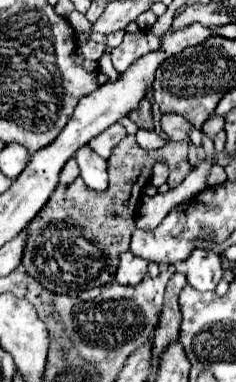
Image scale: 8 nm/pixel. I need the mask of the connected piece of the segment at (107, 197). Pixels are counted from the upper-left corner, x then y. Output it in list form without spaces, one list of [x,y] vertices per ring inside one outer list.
[[[170,141],[168,145],[164,145],[160,149],[152,149],[152,151],[140,149],[140,157],[126,157],[124,149],[120,153],[120,149],[116,147],[108,159],[108,181],[110,181],[108,191],[88,191],[88,187],[84,187],[84,181],[80,177],[70,185],[58,185],[56,191],[52,193],[52,197],[48,199],[48,203],[40,209],[40,213],[24,229],[24,233],[26,233],[26,245],[24,245],[24,255],[22,255],[24,271],[52,293],[78,293],[82,289],[88,289],[94,285],[104,285],[104,283],[112,281],[114,273],[118,269],[120,253],[128,251],[130,235],[136,225],[134,223],[136,195],[140,195],[140,187],[144,187],[148,183],[146,177],[152,175],[152,167],[158,161],[166,163],[170,169],[170,177],[168,177],[170,189],[178,187],[186,179],[186,175],[192,171],[192,165],[188,161],[188,143]]]

